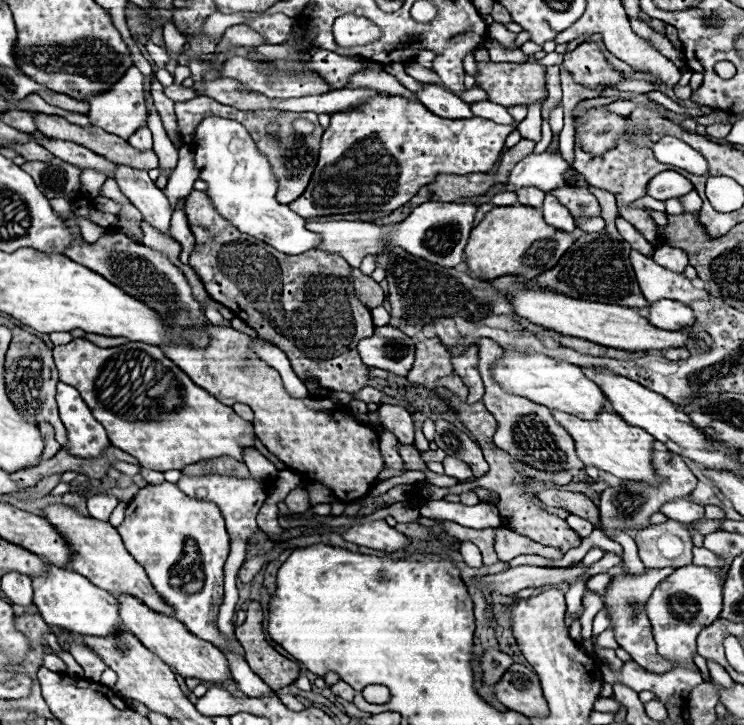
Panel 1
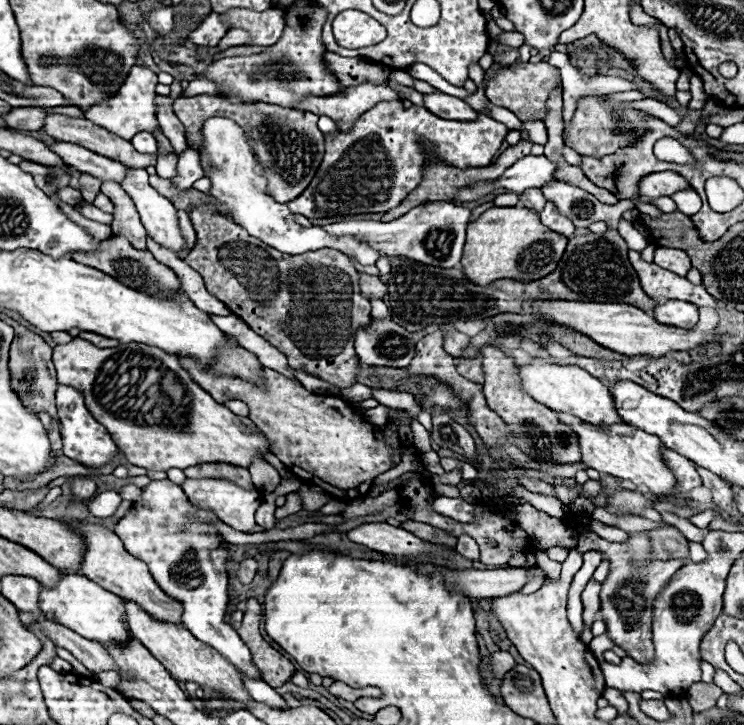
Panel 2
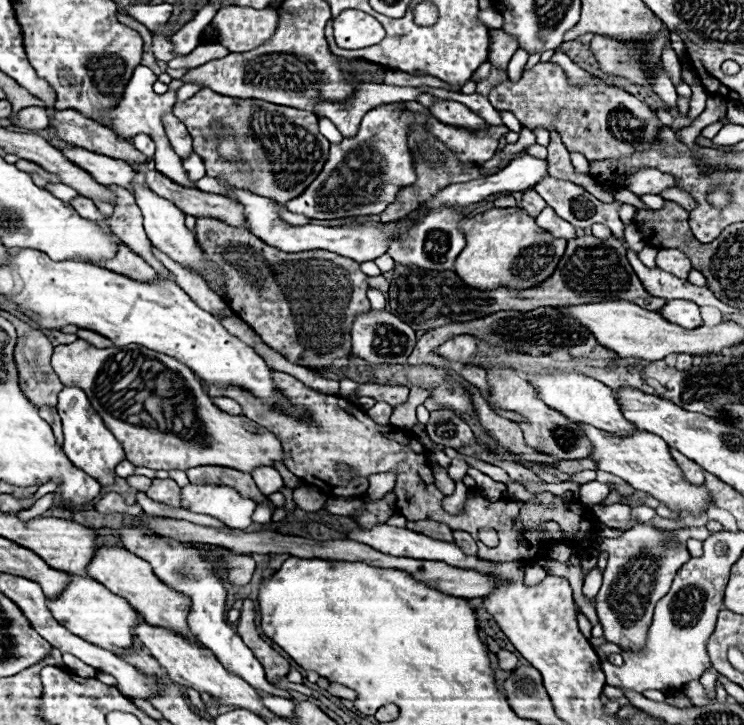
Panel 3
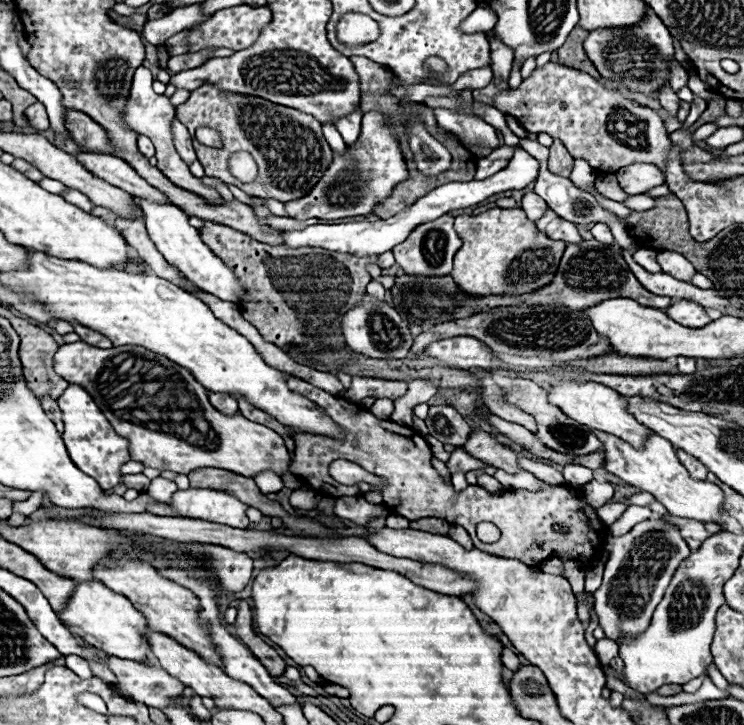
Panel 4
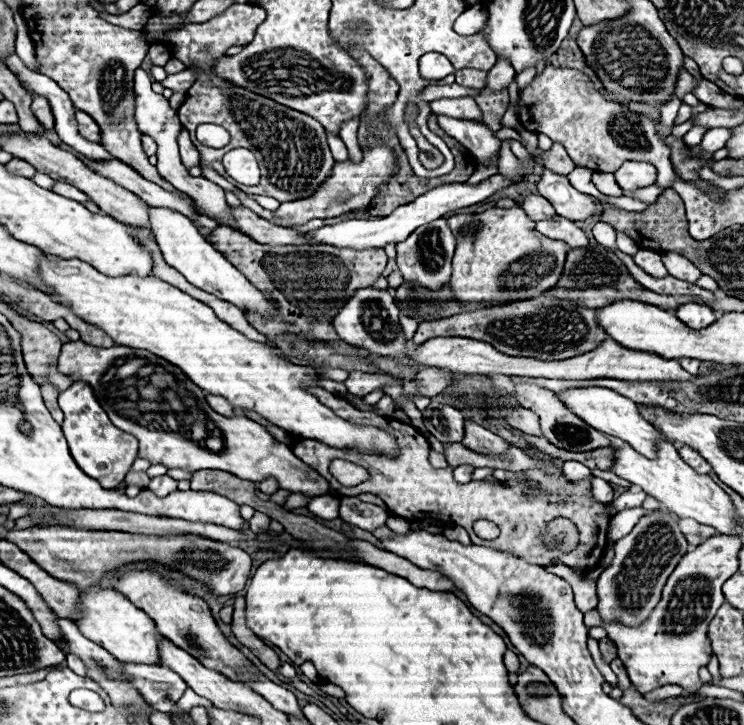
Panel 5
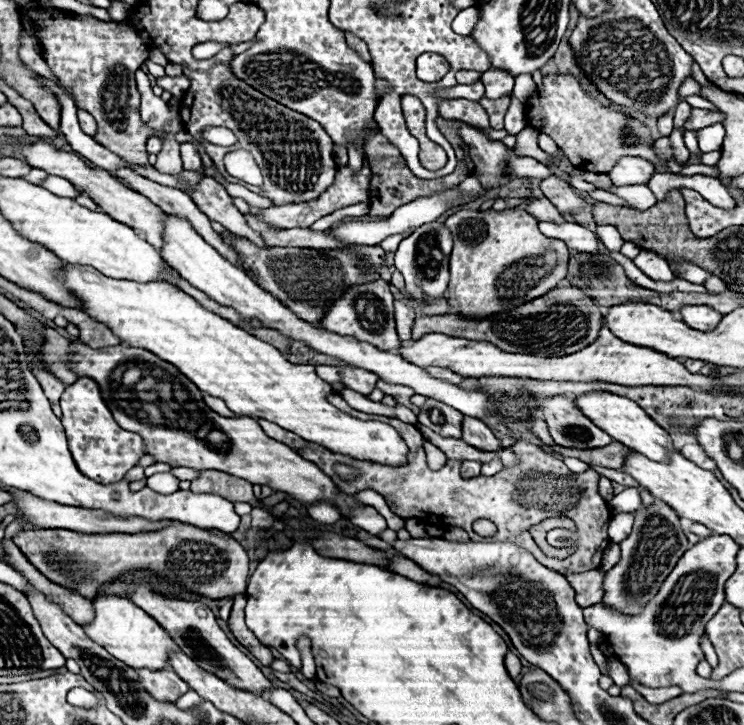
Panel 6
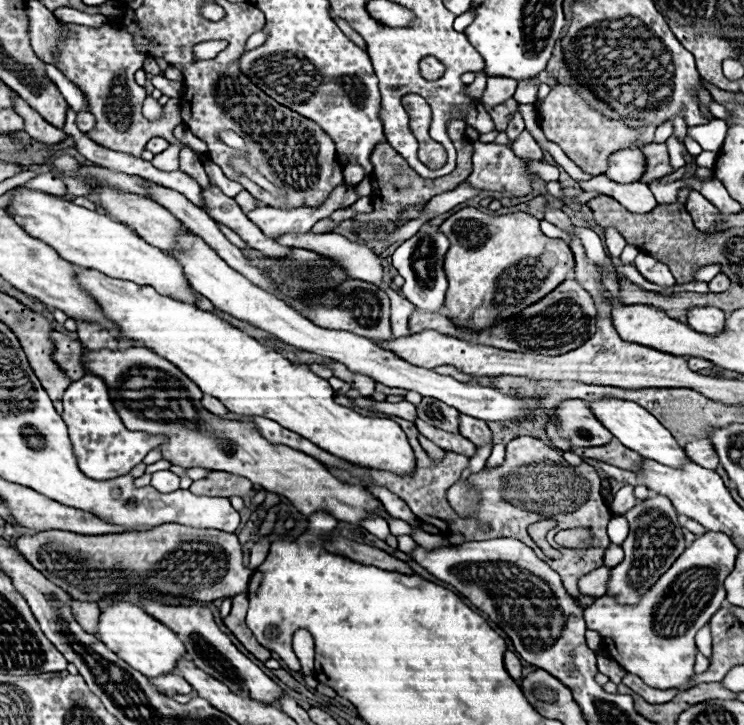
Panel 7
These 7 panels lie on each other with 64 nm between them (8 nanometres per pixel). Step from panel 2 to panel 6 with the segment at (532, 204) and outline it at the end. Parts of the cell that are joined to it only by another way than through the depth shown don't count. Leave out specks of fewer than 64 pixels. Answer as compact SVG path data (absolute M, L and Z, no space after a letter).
M546 198L530 200L526 212L532 214L536 220L548 220L548 222L562 222L564 220L564 216Z

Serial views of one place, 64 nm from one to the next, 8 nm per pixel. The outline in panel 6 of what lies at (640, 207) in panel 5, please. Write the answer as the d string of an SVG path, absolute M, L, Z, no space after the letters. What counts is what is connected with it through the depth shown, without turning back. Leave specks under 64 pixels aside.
M596 189L594 192L590 192L589 196L596 201L602 201L612 205L630 207L622 198L618 197L617 195L600 189Z

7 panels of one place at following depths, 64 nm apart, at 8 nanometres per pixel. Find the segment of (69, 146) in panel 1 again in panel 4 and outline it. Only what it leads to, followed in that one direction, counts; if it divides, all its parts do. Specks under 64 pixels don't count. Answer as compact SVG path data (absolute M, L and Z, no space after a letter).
M82 150L72 156L84 168L92 170L92 174L104 178L104 182L112 182L112 186L120 186L122 190L126 190L128 194L132 194L136 198L148 198L154 202L168 202L168 198L164 194L160 194L156 188L152 188L148 182L144 182L144 178L140 178L136 174L136 170L132 170L132 166L128 166L128 162L124 162L122 158L116 158L110 154L82 152Z

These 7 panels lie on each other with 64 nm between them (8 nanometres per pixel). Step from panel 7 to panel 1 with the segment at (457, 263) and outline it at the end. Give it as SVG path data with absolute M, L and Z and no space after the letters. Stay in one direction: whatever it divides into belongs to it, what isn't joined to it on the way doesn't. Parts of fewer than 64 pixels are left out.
M522 204L496 206L476 228L472 228L470 240L464 248L464 256L468 270L480 280L492 280L504 274L518 274L532 280L556 266L556 262L572 246L572 242L574 238L570 234L554 230L544 222L540 208L530 208Z

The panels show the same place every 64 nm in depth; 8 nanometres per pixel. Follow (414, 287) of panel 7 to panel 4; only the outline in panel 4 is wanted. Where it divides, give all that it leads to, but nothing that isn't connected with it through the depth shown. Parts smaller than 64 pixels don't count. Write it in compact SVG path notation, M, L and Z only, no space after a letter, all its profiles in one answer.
M442 214L432 222L424 222L412 230L412 234L398 246L394 246L394 258L398 266L406 274L420 274L420 276L444 276L452 272L452 258L456 250L460 250L462 240L454 232L454 216Z

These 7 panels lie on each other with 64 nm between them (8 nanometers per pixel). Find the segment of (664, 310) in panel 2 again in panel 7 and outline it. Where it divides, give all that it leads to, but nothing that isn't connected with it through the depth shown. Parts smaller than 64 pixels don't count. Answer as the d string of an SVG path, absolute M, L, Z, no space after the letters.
M696 306L686 312L688 326L702 334L720 334L726 324L726 314L714 306Z

